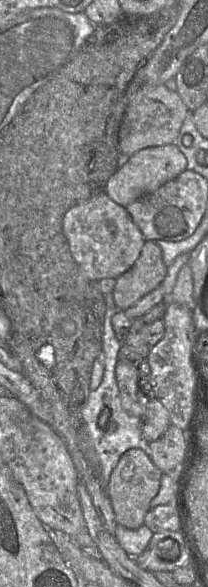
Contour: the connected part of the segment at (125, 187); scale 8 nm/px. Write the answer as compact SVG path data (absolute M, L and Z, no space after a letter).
M175 144L148 147L130 156L126 164L111 176L106 193L114 202L126 208L135 200L176 178L186 170L186 167L186 157Z

